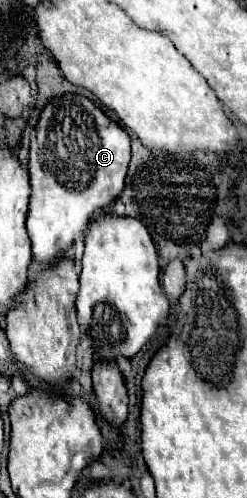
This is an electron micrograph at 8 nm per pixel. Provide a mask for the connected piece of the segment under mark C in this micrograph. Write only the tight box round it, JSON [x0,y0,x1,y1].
[27,93,131,261]

